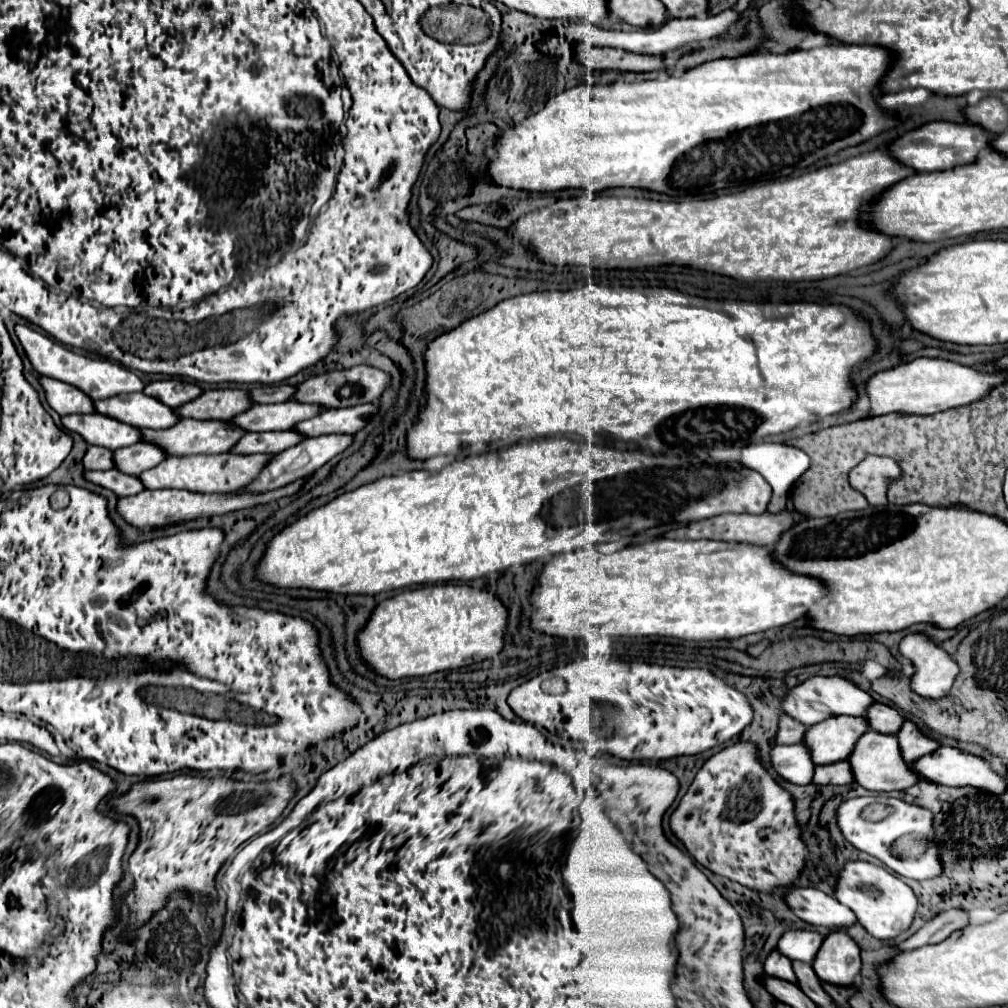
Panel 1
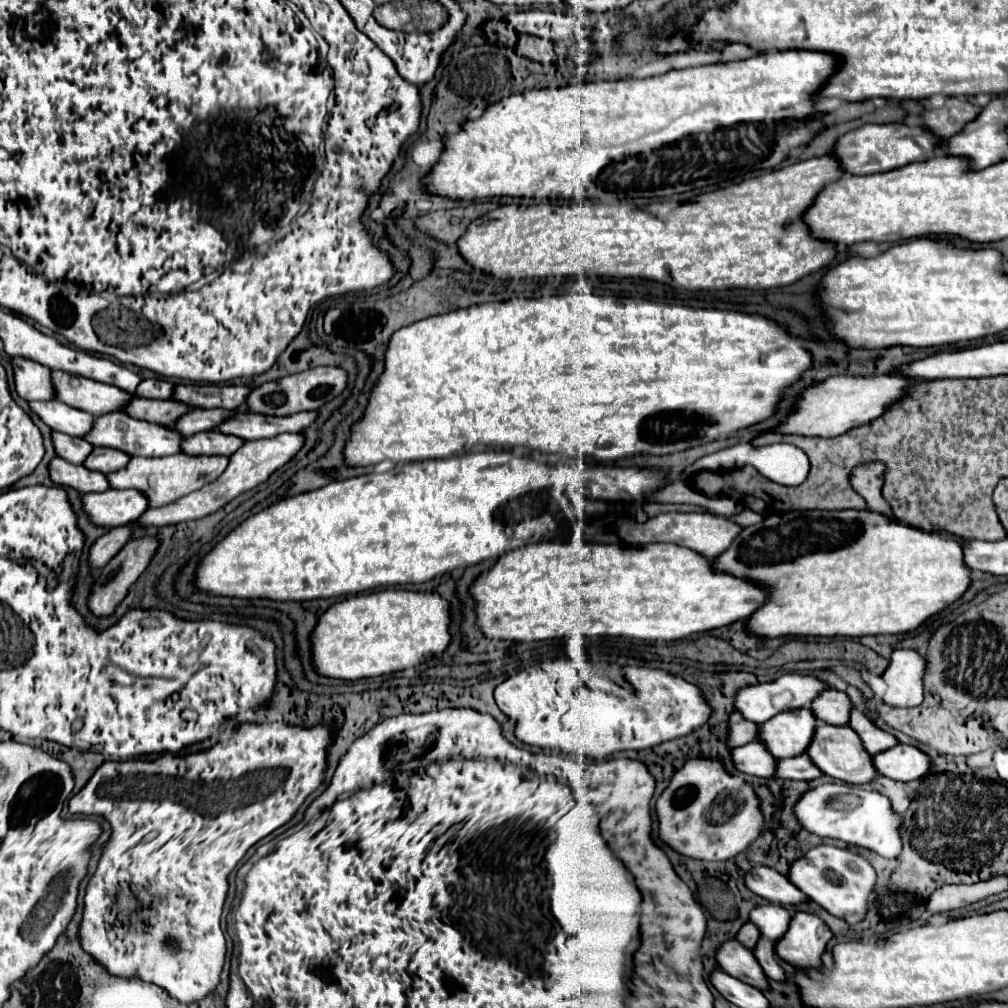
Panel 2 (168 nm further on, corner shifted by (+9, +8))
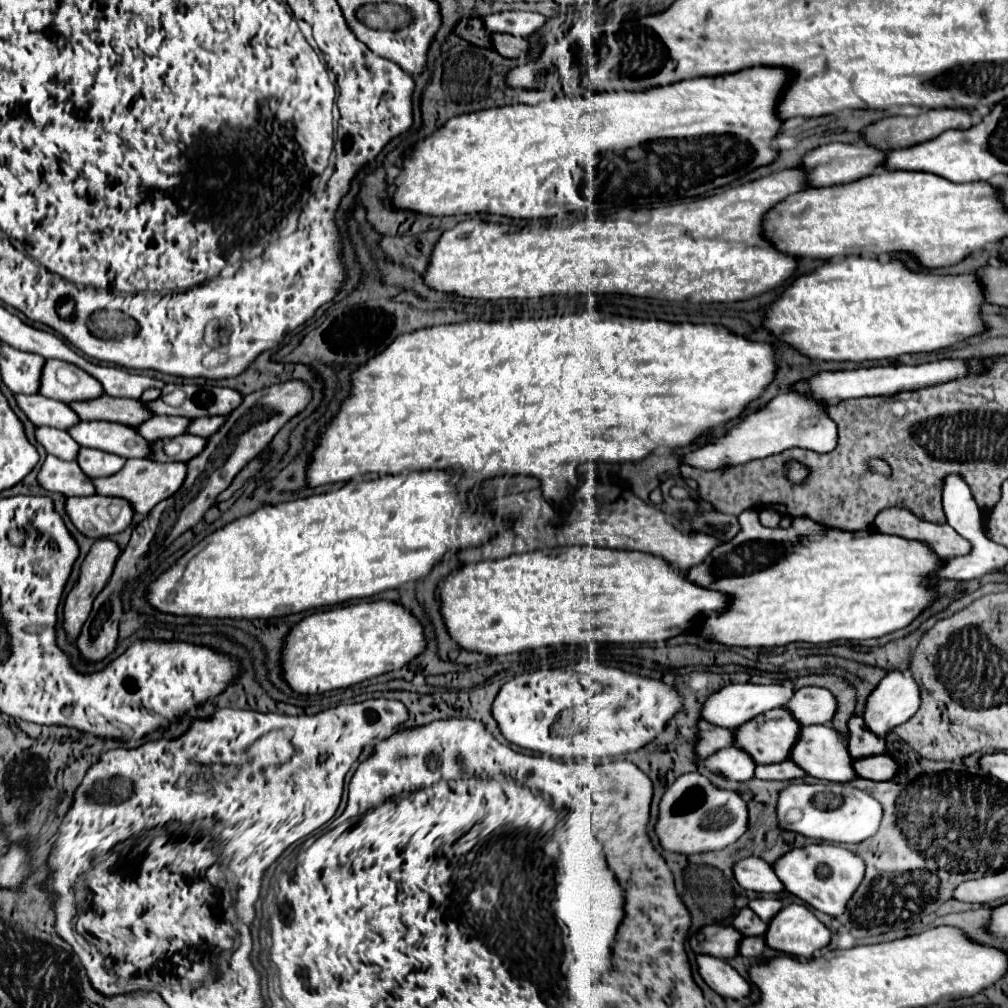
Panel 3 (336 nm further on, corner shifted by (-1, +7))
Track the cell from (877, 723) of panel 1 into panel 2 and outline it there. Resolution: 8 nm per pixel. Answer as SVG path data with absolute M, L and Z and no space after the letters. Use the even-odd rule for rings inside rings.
M823 691L811 705L815 717L831 725L847 725L851 721L853 703L847 693L841 691Z

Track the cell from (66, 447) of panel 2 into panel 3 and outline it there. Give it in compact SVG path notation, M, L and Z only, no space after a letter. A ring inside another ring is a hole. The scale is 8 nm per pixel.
M35 428L35 440L45 448L47 454L53 454L61 460L75 460L79 444L65 432L57 428Z

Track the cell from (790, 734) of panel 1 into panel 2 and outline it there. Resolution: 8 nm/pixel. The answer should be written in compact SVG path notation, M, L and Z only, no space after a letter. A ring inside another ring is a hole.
M735 715L731 717L731 747L737 747L737 745L745 745L745 743L751 743L755 739L759 739L759 731L761 727L757 723L751 723L747 719L743 719L743 715Z

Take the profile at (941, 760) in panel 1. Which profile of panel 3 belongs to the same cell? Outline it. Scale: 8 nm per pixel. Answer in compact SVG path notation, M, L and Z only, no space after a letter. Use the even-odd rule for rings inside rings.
M879 754L879 756L867 756L867 758L859 758L853 760L853 770L857 772L859 778L867 778L867 780L891 780L899 766L895 760L891 760L891 756L887 754Z

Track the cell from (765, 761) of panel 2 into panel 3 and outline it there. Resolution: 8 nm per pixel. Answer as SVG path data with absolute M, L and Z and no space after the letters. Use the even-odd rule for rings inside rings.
M729 746L719 750L717 754L705 758L705 768L713 774L721 774L727 780L735 780L735 782L745 782L749 778L753 778L753 770L755 770L755 762L753 758L743 752L737 746Z

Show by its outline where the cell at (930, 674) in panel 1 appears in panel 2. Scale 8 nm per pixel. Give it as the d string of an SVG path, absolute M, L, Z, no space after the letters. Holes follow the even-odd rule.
M895 649L883 679L887 683L885 703L893 707L915 707L923 701L923 675L927 659L915 649Z

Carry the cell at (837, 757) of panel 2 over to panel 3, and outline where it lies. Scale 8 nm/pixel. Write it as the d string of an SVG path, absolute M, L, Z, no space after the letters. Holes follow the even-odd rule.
M803 726L801 740L793 744L789 758L819 780L849 782L855 778L853 758L831 726Z

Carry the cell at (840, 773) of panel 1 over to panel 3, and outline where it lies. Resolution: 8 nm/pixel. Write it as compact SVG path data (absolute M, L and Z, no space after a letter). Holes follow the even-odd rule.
M791 760L773 764L773 766L757 766L757 772L755 772L755 778L763 778L763 780L793 780L803 776L807 774Z

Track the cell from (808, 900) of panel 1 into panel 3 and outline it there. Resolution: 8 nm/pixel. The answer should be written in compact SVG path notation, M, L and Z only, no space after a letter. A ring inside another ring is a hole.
M749 856L745 860L739 860L733 866L733 876L735 876L737 884L745 890L753 890L759 894L783 892L783 884L775 876L773 868L757 856Z

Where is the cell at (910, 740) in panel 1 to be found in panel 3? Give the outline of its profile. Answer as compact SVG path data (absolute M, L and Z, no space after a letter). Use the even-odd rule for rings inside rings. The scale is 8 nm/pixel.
M853 716L849 720L849 754L851 758L863 758L863 756L871 756L871 754L883 754L885 752L885 742L881 742L881 738L877 738L861 720L861 716Z

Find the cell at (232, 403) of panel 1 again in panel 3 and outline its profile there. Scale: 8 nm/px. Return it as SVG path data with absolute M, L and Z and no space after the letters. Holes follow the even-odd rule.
M105 394L93 400L73 402L69 404L69 408L79 416L79 420L107 420L125 426L137 426L151 416L151 412L145 408L141 400L111 398Z

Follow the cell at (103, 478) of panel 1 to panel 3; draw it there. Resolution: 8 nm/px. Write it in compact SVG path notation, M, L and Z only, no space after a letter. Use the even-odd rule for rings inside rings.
M47 456L39 474L37 482L41 488L49 492L59 492L63 496L91 496L95 494L95 488L91 484L91 478L83 474L79 464L59 460L55 456Z

